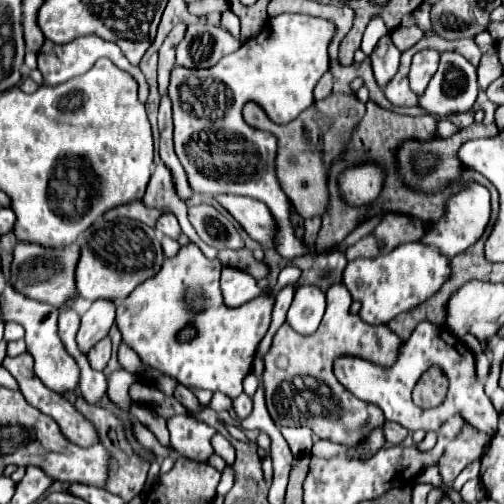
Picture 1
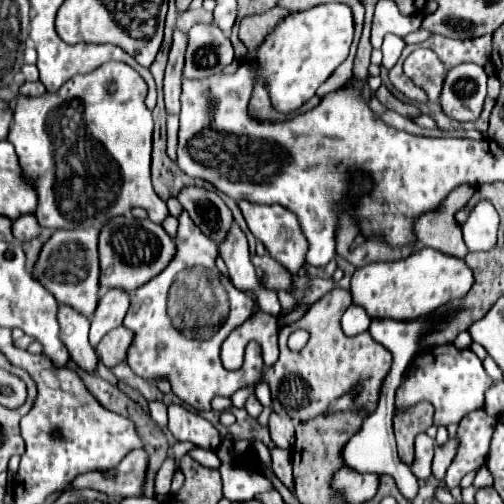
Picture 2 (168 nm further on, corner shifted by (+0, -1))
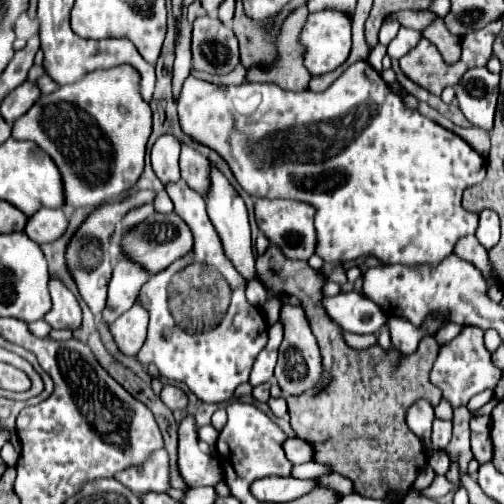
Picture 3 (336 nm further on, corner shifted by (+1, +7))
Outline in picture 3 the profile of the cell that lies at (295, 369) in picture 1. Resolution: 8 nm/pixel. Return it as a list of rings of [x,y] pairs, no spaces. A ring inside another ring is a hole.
[[[290,304],[282,306],[280,308],[280,322],[284,326],[284,340],[282,340],[282,346],[280,346],[280,356],[278,356],[274,376],[276,376],[284,396],[298,396],[298,394],[310,390],[322,378],[320,350],[318,350],[316,338],[310,330],[310,324],[306,320],[302,306],[290,306]]]

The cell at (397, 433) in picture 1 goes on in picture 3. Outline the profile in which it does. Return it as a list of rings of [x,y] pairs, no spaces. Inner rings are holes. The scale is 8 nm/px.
[[[274,244],[262,256],[258,256],[256,276],[266,286],[280,290],[284,294],[296,296],[302,302],[306,316],[310,320],[312,332],[320,346],[322,370],[324,370],[320,384],[316,384],[310,392],[286,398],[290,422],[292,422],[296,436],[314,440],[314,444],[318,444],[318,456],[314,460],[332,464],[334,472],[354,480],[358,494],[378,498],[378,500],[384,500],[388,490],[400,490],[400,494],[404,494],[404,490],[416,480],[418,472],[428,464],[426,446],[422,444],[422,440],[418,436],[414,436],[410,432],[404,416],[406,416],[406,408],[410,404],[414,404],[418,398],[428,398],[434,406],[440,402],[440,396],[442,396],[440,388],[430,384],[430,370],[432,370],[432,364],[434,364],[434,360],[438,356],[438,348],[440,348],[438,342],[432,336],[424,336],[414,354],[402,354],[396,348],[384,350],[378,344],[370,346],[370,348],[362,348],[362,350],[350,348],[344,340],[342,328],[338,328],[338,324],[334,324],[330,320],[330,316],[326,314],[326,310],[322,308],[322,300],[324,300],[322,288],[326,284],[326,276],[322,274],[322,270],[314,270],[308,262],[298,262],[298,260],[286,258],[282,254],[282,250]]]

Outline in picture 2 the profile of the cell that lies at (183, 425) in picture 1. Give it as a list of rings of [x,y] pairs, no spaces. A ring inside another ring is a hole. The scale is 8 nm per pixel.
[[[175,404],[169,406],[169,432],[179,442],[191,442],[205,450],[217,450],[221,444],[221,436],[209,420]]]

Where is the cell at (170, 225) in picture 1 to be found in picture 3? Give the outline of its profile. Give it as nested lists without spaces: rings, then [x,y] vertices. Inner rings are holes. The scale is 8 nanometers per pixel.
[[[110,68],[92,72],[82,84],[60,86],[56,92],[40,96],[36,104],[14,122],[12,136],[16,140],[32,140],[52,156],[62,172],[62,180],[66,180],[66,204],[78,208],[114,202],[130,184],[136,184],[144,170],[150,128],[152,112],[148,102],[138,94],[138,72],[134,72],[134,68]]]

